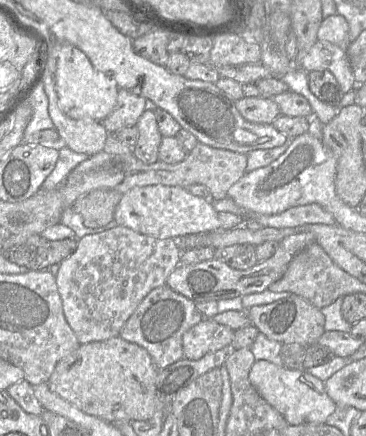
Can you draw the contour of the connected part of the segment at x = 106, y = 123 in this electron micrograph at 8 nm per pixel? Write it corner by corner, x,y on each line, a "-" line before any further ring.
119,89
115,109
101,123
109,133
134,126
146,110
145,104
146,99
139,93

